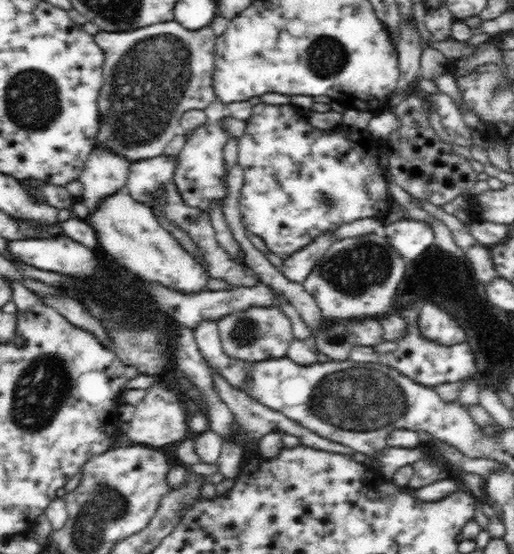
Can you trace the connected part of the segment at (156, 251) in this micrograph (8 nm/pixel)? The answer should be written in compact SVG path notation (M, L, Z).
M120 190L104 199L95 215L88 217L86 222L95 230L100 248L139 278L182 293L206 291L210 282L207 270L162 228L150 206L140 206L128 193Z

